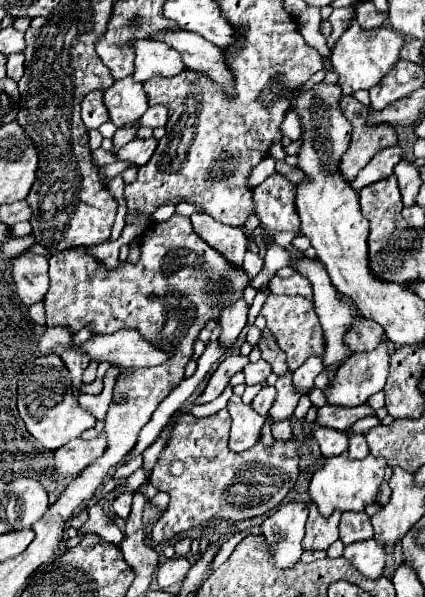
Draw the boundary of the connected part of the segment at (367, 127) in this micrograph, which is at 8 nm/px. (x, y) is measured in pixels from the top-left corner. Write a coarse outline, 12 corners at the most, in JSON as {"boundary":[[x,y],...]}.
{"boundary":[[340,99],[352,139],[340,173],[348,183],[384,147],[396,145],[390,125],[368,123],[368,107]]}

